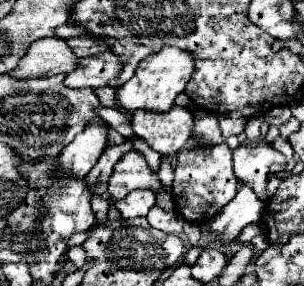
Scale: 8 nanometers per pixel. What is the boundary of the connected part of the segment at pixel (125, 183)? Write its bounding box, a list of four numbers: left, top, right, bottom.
[108,150,158,200]

